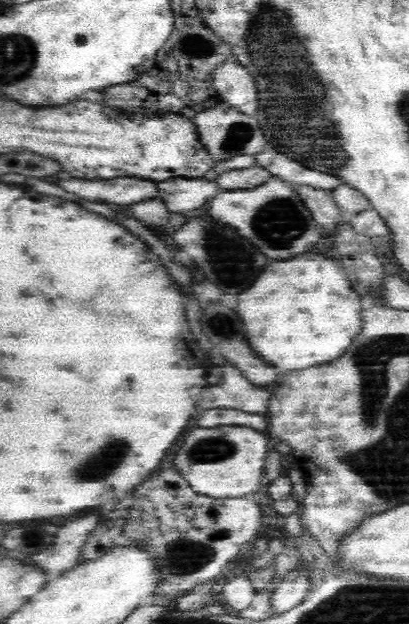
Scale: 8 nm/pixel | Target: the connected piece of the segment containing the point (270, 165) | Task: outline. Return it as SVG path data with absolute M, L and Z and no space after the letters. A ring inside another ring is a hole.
M269 143L255 155L257 166L264 168L271 176L281 178L290 184L306 185L316 189L331 191L344 182L335 175L323 174L287 158L287 155L277 152Z

